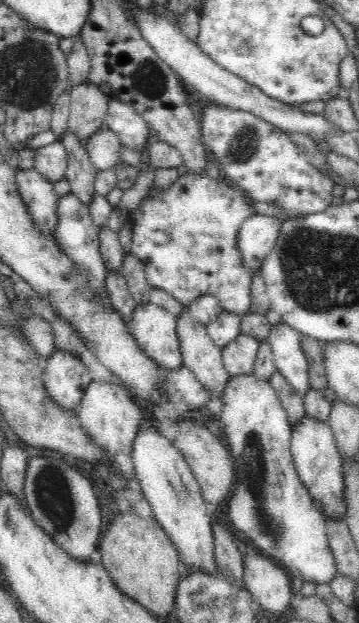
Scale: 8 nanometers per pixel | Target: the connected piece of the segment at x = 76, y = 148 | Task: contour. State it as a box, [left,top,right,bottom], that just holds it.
[59,130,97,204]

